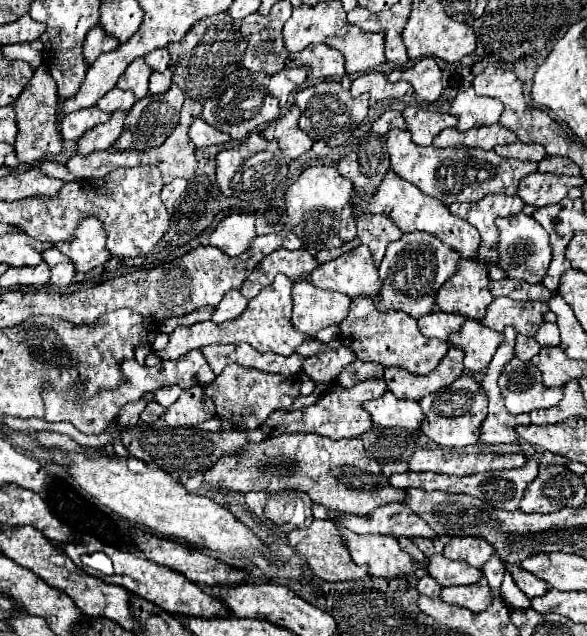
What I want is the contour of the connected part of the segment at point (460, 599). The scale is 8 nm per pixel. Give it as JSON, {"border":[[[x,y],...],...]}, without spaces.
{"border":[[[481,576],[481,580],[477,584],[443,588],[441,590],[441,600],[449,602],[449,604],[463,606],[463,608],[469,608],[471,612],[481,612],[481,610],[489,608],[489,604],[493,602],[493,594],[491,594],[491,588],[487,584],[487,578]]]}

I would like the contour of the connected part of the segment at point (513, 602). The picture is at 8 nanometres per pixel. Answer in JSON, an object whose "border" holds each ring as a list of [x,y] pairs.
{"border":[[[507,570],[503,584],[501,584],[501,596],[503,600],[513,608],[529,608],[529,598],[517,588],[517,584],[511,580],[511,574]]]}

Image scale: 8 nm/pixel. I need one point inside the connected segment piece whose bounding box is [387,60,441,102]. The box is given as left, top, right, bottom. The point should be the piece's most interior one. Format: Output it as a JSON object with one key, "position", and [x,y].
{"position":[425,76]}

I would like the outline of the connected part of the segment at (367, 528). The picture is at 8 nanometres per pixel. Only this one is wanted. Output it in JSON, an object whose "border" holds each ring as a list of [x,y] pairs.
{"border":[[[385,504],[375,508],[373,512],[365,516],[351,516],[351,514],[341,514],[333,512],[335,518],[339,518],[341,526],[357,532],[357,534],[391,534],[395,538],[399,536],[423,536],[423,538],[439,538],[425,520],[415,516],[405,504]]]}

